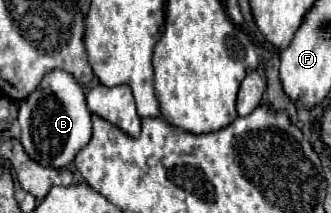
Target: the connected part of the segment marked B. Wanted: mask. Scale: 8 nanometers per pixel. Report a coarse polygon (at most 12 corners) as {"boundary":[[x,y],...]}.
{"boundary":[[50,71],[20,101],[22,147],[62,169],[90,143],[76,79]]}

